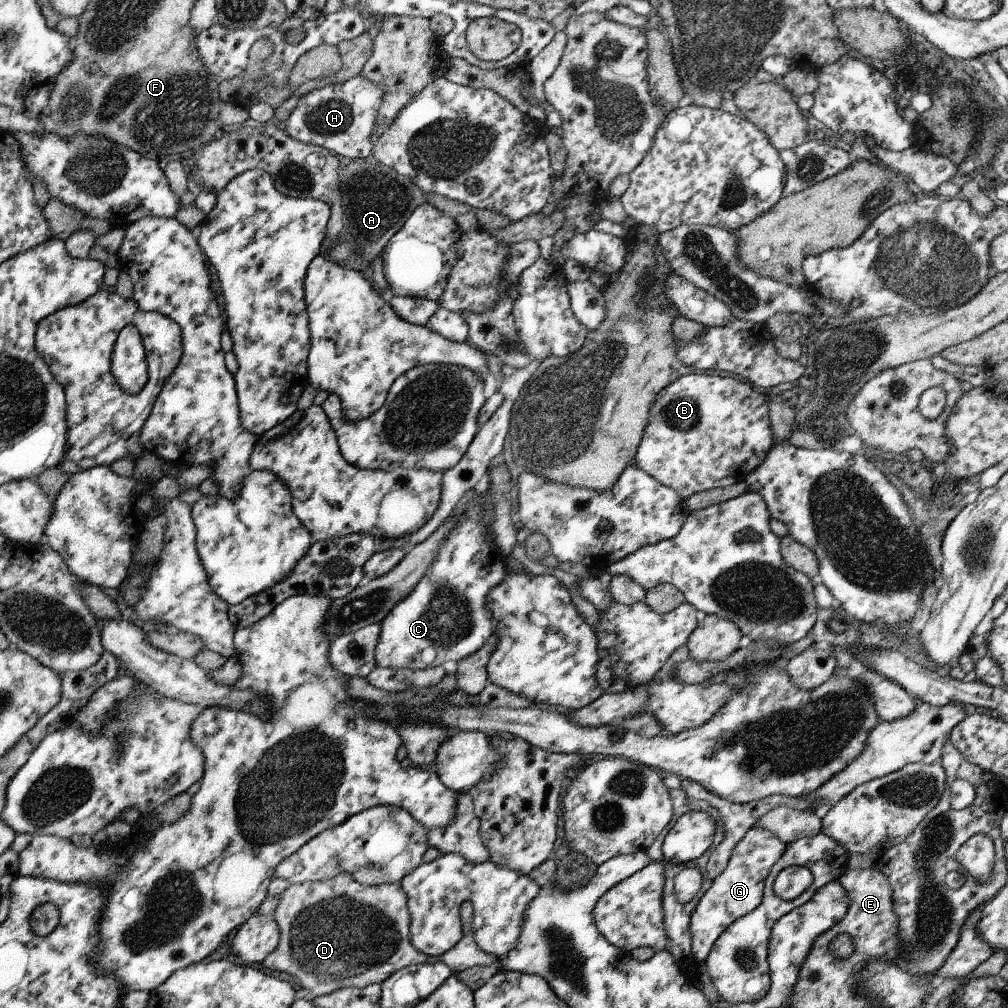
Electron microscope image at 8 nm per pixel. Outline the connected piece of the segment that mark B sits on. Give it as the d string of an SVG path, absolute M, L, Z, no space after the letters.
M702 372L682 375L658 392L650 407L648 424L633 464L660 484L673 488L684 500L696 491L724 488L742 482L746 475L762 464L773 448L775 438L769 419L770 400L771 397L756 392L749 382L737 381L732 376Z

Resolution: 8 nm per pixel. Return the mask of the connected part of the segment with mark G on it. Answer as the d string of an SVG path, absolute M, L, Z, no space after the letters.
M752 827L734 847L727 867L713 880L712 886L699 896L691 914L689 931L691 951L698 963L704 963L716 939L737 918L752 912L763 899L765 880L770 869L783 855L787 844L773 832L762 827Z

